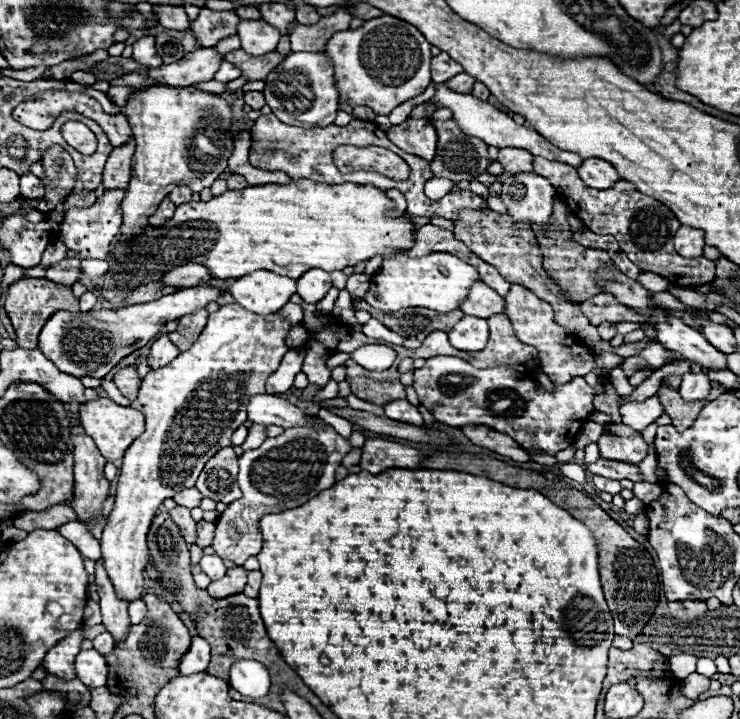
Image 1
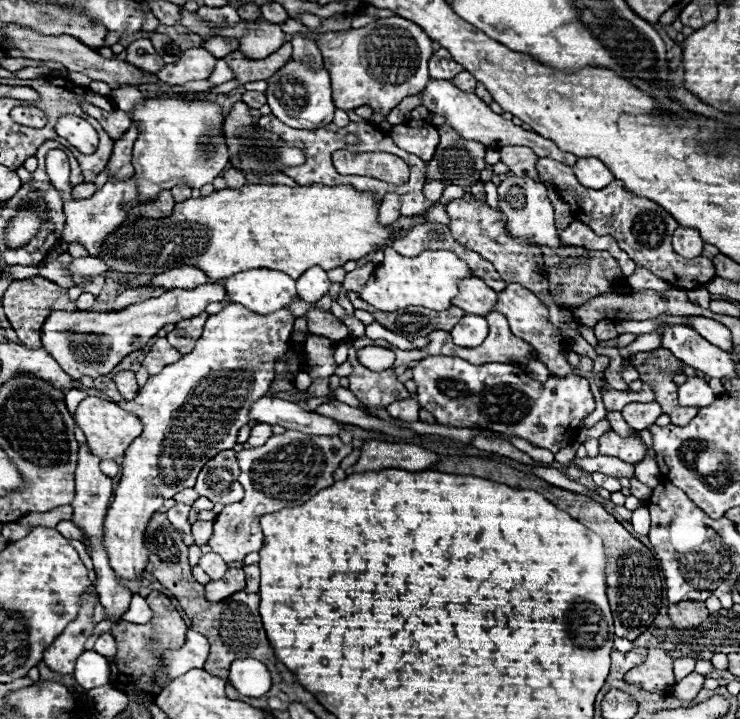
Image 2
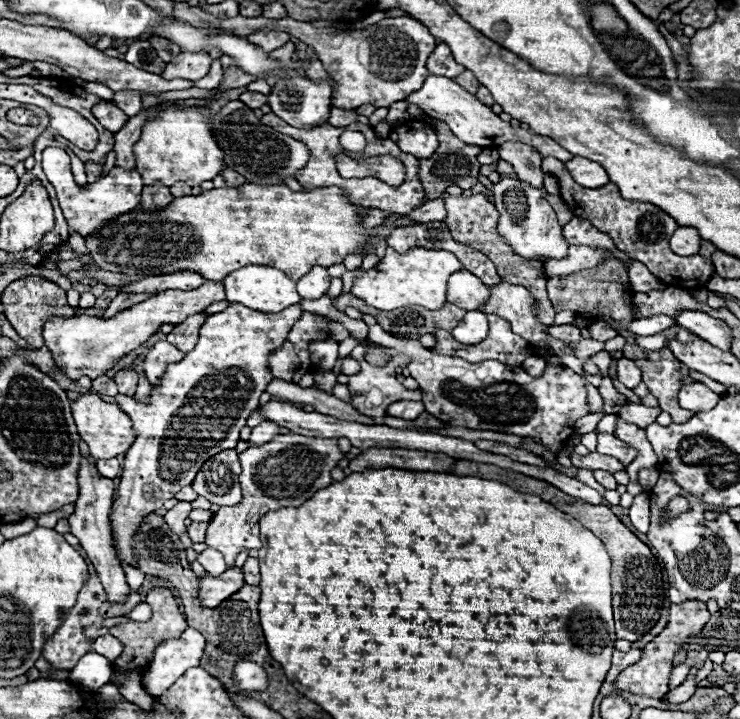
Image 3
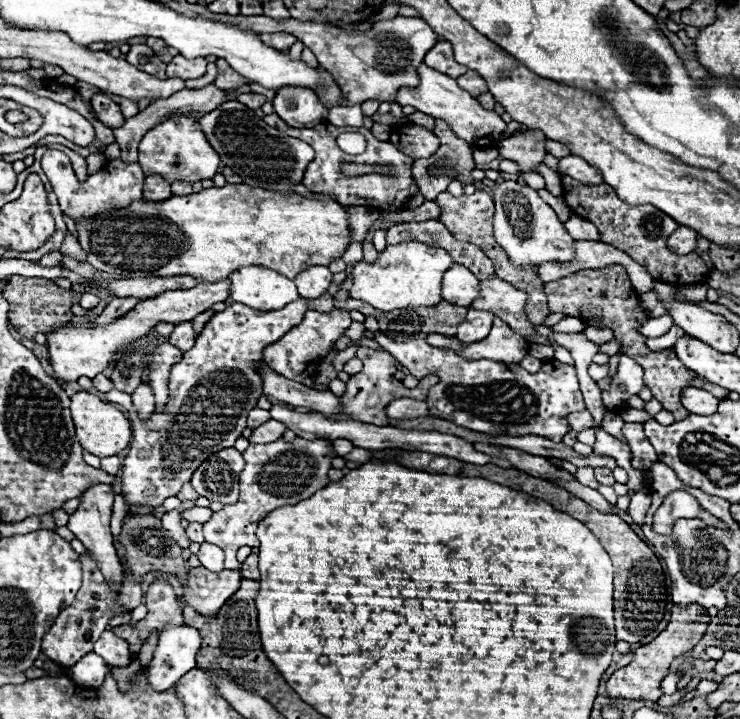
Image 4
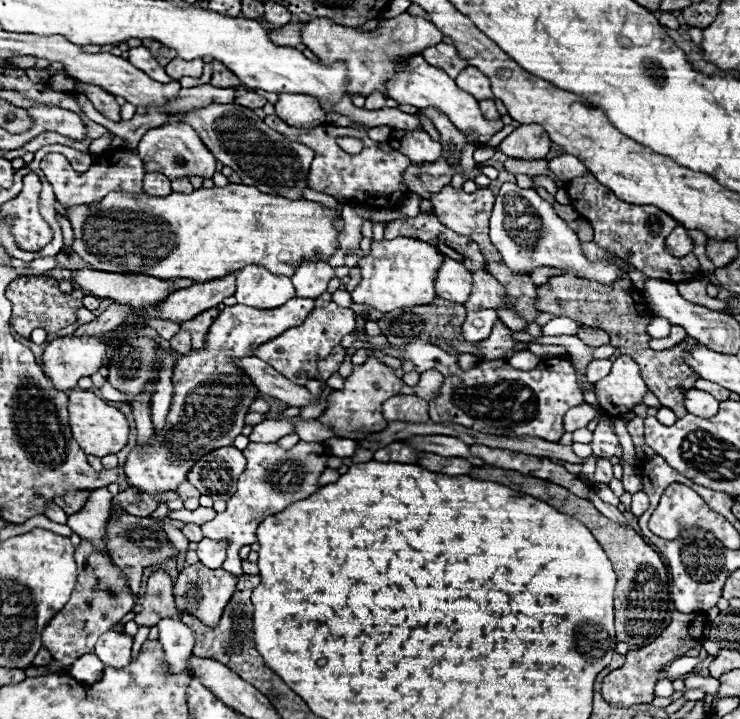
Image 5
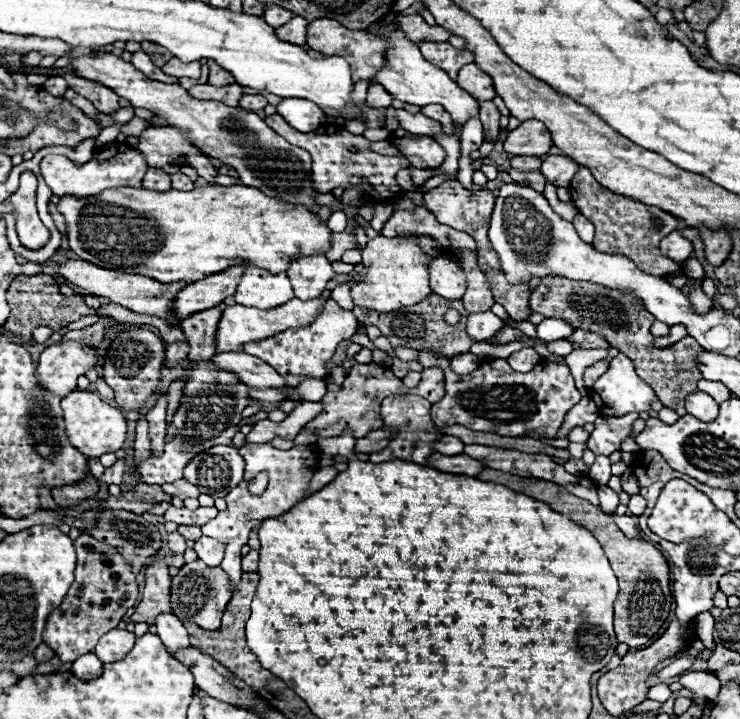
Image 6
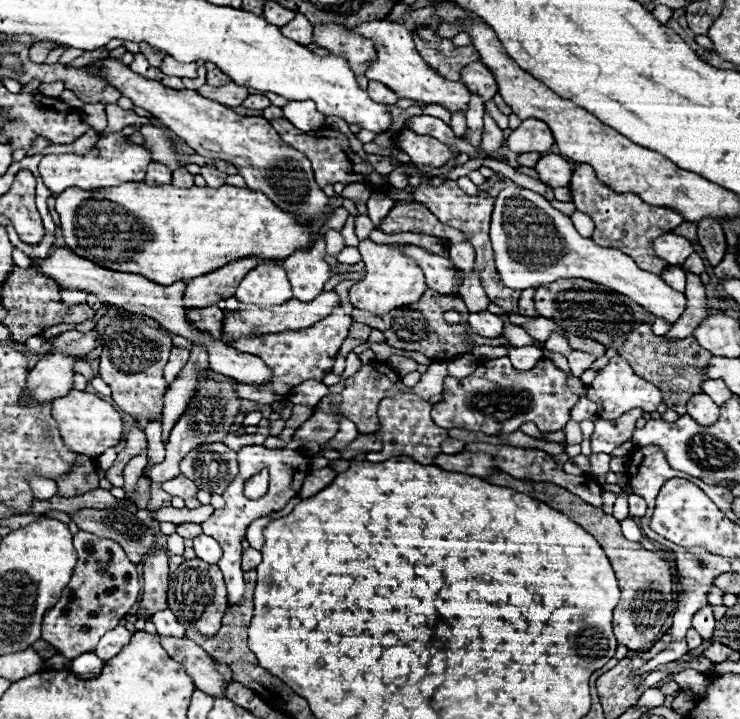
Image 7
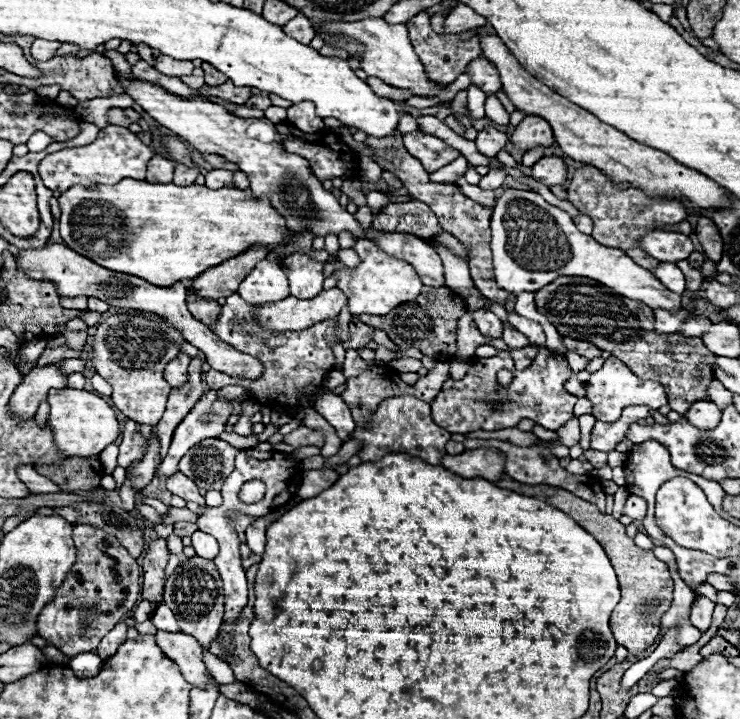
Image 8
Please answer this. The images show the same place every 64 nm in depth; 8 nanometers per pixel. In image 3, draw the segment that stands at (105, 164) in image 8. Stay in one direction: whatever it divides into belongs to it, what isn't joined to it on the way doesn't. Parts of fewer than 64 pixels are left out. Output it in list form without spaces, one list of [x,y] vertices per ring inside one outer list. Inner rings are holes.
[[[46,148],[44,158],[42,158],[44,174],[48,176],[50,184],[56,188],[60,208],[64,212],[64,218],[70,226],[70,232],[80,234],[82,238],[96,234],[108,220],[114,220],[116,216],[122,216],[124,212],[130,212],[140,204],[140,194],[142,194],[142,178],[136,170],[122,170],[122,168],[112,168],[108,176],[102,180],[82,188],[74,182],[72,172],[70,172],[70,158],[62,148]]]

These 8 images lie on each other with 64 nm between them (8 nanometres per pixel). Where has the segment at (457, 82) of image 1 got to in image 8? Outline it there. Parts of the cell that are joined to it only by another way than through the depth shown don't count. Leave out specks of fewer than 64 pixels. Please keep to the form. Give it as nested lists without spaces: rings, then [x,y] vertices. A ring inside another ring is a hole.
[[[486,58],[472,60],[472,62],[466,66],[466,74],[470,76],[470,80],[472,80],[474,86],[478,86],[480,90],[484,90],[486,96],[494,96],[494,94],[502,88],[498,70],[496,70],[494,64],[490,64]]]

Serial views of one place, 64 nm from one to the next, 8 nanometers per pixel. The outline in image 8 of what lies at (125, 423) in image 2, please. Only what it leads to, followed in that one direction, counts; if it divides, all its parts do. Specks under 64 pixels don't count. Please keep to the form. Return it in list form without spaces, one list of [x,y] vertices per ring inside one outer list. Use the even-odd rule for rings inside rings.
[[[52,390],[48,396],[50,404],[50,416],[48,422],[52,426],[52,434],[56,440],[56,446],[66,456],[98,456],[108,444],[114,444],[114,440],[120,434],[120,422],[116,418],[116,412],[112,406],[108,406],[100,396],[86,392],[86,390]]]

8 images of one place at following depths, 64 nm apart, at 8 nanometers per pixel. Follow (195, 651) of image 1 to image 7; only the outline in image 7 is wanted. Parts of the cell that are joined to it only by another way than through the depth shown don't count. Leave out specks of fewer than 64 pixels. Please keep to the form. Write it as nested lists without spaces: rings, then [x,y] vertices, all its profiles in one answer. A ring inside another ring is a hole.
[[[160,610],[152,616],[152,622],[156,624],[158,636],[172,636],[172,638],[184,638],[184,626],[176,620],[176,616],[170,610]]]

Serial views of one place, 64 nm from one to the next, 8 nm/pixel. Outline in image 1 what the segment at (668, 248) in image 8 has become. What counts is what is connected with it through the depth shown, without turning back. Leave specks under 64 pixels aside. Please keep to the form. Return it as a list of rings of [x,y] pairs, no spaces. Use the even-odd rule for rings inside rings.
[[[682,226],[674,236],[674,246],[676,246],[678,254],[684,258],[698,258],[698,256],[702,256],[702,248],[706,246],[704,232],[690,228],[690,226]]]

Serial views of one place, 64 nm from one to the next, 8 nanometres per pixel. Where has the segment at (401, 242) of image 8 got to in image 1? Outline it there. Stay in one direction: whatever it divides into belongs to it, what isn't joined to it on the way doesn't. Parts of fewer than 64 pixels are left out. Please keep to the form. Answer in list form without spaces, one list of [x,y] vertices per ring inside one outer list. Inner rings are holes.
[[[476,282],[470,288],[470,296],[462,302],[460,310],[464,314],[470,314],[470,316],[490,318],[490,316],[496,316],[496,314],[504,314],[504,298],[498,296],[484,282]]]

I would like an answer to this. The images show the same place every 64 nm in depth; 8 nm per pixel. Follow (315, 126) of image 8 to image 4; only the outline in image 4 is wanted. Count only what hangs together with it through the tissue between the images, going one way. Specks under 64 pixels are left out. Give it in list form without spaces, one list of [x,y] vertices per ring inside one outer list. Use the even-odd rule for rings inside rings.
[[[280,88],[274,100],[274,112],[292,128],[306,128],[326,120],[328,108],[312,88]]]

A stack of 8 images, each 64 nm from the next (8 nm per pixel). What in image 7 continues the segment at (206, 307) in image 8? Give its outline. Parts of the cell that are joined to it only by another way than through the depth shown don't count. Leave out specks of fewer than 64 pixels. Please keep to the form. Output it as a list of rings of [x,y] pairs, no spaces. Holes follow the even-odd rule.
[[[218,306],[192,308],[192,310],[188,310],[188,320],[192,320],[192,324],[196,324],[196,328],[200,328],[200,332],[208,332],[208,336],[212,336],[216,340],[222,334],[224,312]]]

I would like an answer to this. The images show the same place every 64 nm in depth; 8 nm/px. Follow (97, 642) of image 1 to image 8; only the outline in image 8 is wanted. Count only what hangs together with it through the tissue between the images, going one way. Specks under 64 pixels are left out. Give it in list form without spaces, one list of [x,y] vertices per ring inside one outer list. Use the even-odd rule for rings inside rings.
[[[120,622],[120,624],[116,624],[116,628],[112,628],[112,632],[108,632],[108,634],[102,638],[100,646],[96,648],[96,654],[98,654],[102,660],[106,660],[108,656],[114,656],[116,650],[118,650],[118,646],[124,644],[124,640],[126,640],[126,628],[128,628],[128,626],[126,626],[124,622]]]

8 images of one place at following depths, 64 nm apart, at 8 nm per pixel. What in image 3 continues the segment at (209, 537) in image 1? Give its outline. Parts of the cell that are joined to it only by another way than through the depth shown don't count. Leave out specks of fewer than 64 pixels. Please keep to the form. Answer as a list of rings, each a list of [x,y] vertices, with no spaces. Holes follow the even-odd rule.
[[[192,522],[192,524],[188,526],[188,536],[192,538],[192,542],[204,542],[204,538],[206,538],[206,528],[208,528],[206,522]]]

